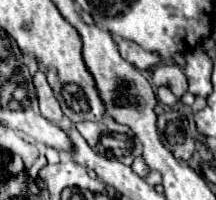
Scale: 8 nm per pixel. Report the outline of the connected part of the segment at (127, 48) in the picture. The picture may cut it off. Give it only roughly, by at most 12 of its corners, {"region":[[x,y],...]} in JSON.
{"region":[[122,40],[118,44],[126,62],[138,70],[150,70],[162,58]]}

